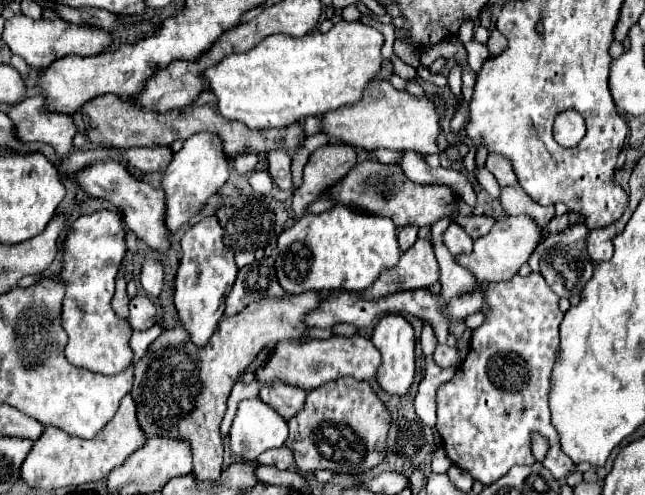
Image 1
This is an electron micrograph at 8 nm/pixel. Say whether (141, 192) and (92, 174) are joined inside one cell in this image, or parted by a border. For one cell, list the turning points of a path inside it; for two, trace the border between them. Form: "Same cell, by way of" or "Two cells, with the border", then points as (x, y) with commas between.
Same cell, by way of (138, 198)

